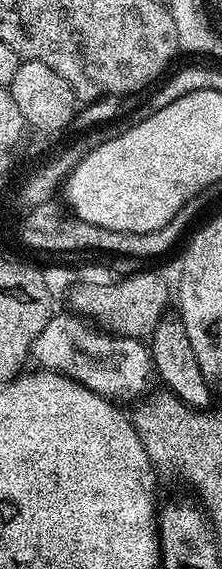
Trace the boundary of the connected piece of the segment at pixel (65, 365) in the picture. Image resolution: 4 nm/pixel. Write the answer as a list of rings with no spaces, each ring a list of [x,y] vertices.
[[[55,314],[33,344],[32,363],[51,372],[60,372],[72,380],[78,380],[84,388],[106,396],[114,402],[121,400],[140,401],[146,395],[149,375],[154,375],[153,358],[148,347],[140,339],[121,336],[112,331],[100,332],[92,328],[84,315],[61,316]]]

